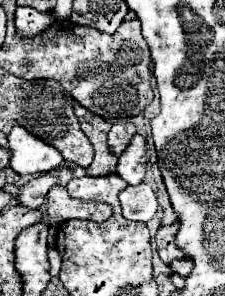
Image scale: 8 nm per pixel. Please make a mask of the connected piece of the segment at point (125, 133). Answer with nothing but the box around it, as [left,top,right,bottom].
[107,124,135,156]

